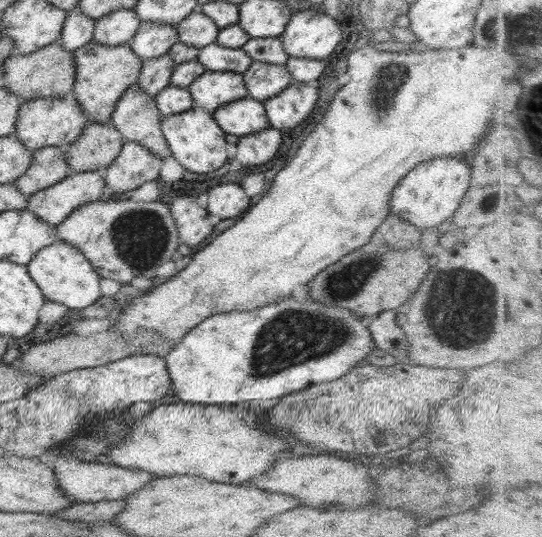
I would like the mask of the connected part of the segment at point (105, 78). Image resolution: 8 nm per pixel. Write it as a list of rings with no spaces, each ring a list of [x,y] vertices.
[[[93,39],[72,53],[76,69],[72,94],[82,113],[92,123],[112,126],[112,112],[126,89],[137,83],[142,59],[128,45],[100,45]]]

